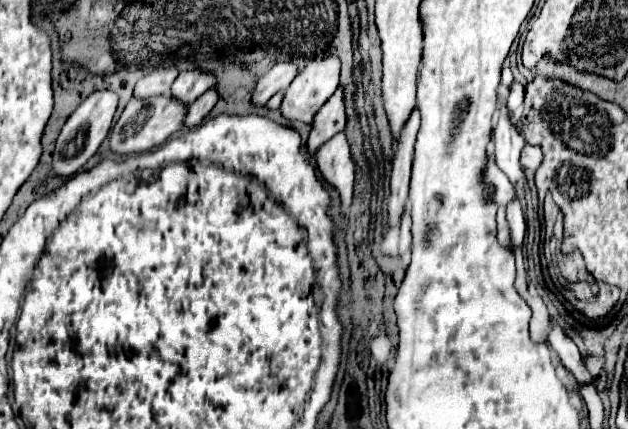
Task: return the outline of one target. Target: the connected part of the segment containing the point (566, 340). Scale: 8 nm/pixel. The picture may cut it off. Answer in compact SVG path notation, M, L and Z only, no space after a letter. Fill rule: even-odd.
M551 321L551 333L549 333L549 343L551 347L557 351L561 363L575 375L575 379L579 383L589 383L593 381L589 371L585 369L583 361L581 361L581 355L579 355L579 349L577 345L573 343L573 339L563 331L563 327L557 323L557 321Z

